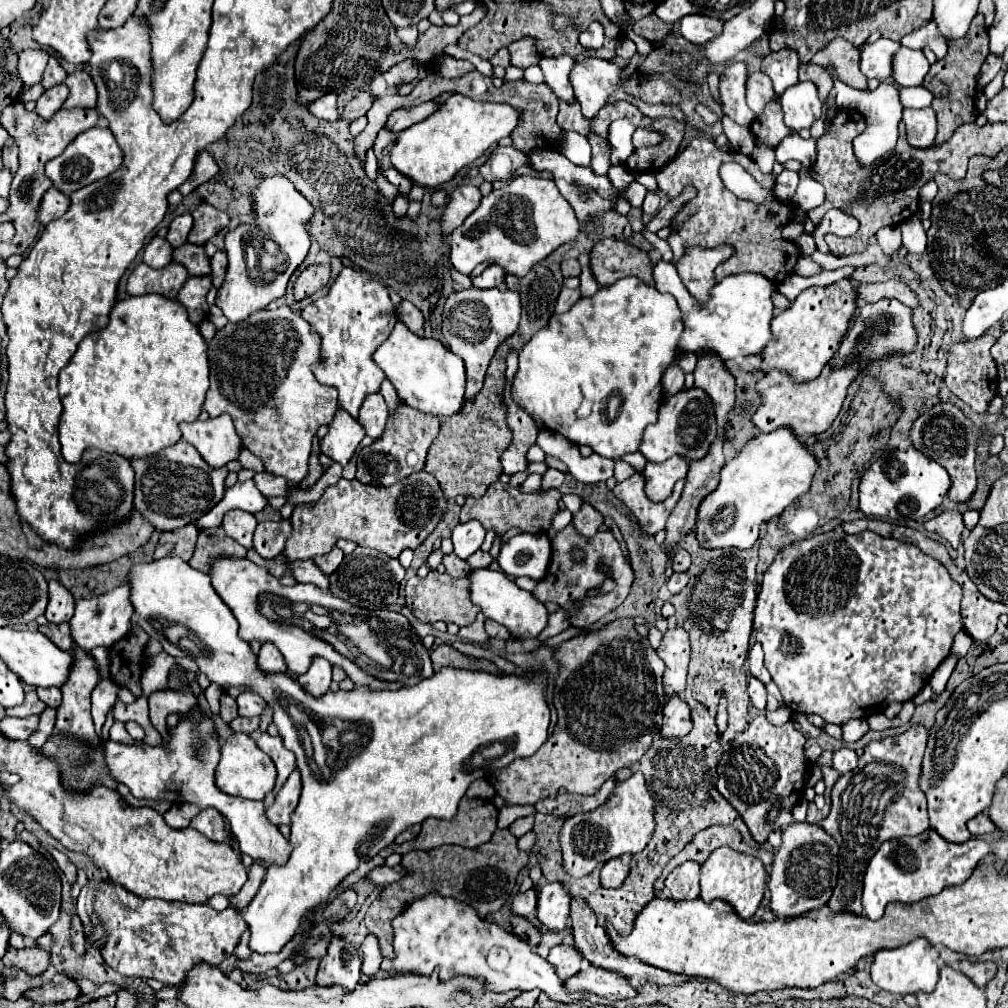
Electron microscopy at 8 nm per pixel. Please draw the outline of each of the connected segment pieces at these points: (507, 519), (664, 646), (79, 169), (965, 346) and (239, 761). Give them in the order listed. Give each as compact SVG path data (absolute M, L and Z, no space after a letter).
M495 482L489 486L489 490L485 492L483 498L479 498L479 500L467 498L465 506L461 508L461 518L475 518L483 524L485 530L495 530L497 536L503 536L513 526L517 526L529 534L541 534L551 528L551 520L559 512L559 500L561 500L559 490L549 490L543 494L539 494L539 492L523 494L523 492L519 492L519 488Z
M671 628L665 632L661 646L657 648L657 656L665 662L663 688L667 698L671 698L673 694L681 696L681 692L685 690L689 652L689 636L683 628Z
M89 128L87 132L81 132L67 148L61 156L53 158L51 162L47 162L45 166L45 174L53 180L53 184L63 192L63 194L71 194L83 186L89 186L91 182L97 182L101 178L107 178L109 174L113 174L119 166L123 164L123 152L117 144L117 140L113 138L111 130L103 130L103 128Z
M985 334L975 340L957 342L949 348L945 384L959 400L967 402L975 412L985 412L991 398L997 394L997 382L999 382L997 364L995 364L990 352L993 344L995 344L995 338L991 334Z
M233 734L229 736L221 746L221 758L215 770L215 782L219 790L223 790L229 796L241 796L249 800L263 800L275 786L275 766L273 760L257 748L255 740L247 734Z

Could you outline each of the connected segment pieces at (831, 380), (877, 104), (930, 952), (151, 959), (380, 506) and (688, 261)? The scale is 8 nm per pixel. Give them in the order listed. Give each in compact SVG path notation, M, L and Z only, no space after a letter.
M879 300L875 304L865 304L861 308L859 320L853 324L847 338L843 340L841 350L837 350L837 354L825 364L819 378L805 384L795 384L787 374L781 374L777 370L759 378L755 390L761 396L763 406L755 408L755 412L751 414L751 422L761 432L773 432L785 426L793 428L793 434L797 434L797 438L803 438L807 434L821 434L837 418L847 394L847 386L853 378L859 376L861 366L867 366L869 362L885 358L893 352L909 354L913 346L915 330L911 324L911 308L907 308L899 300Z
M830 68L829 72L833 82L835 82L835 100L837 100L837 106L839 108L859 110L865 116L867 128L865 128L863 134L859 134L853 140L853 150L855 150L855 156L857 156L859 164L861 166L869 166L877 158L881 158L883 154L887 154L889 150L893 150L893 146L897 144L897 124L901 122L901 112L903 112L903 104L899 102L899 88L895 84L881 82L871 92L867 92L867 90L855 90L855 88L849 88L843 82L837 80L834 68Z
M917 938L893 950L879 950L871 966L871 978L881 990L901 994L901 996L917 994L919 990L933 992L939 980L939 952L925 938Z
M103 880L95 894L95 916L103 928L101 956L105 964L123 976L155 978L165 986L177 986L187 972L201 962L219 966L235 950L239 936L247 930L243 914L235 908L215 912L207 904L183 904L145 900L129 894L121 884Z
M425 470L415 472L409 478L397 482L393 486L387 486L387 488L385 486L369 486L369 484L361 484L359 480L345 480L345 478L341 478L335 486L329 486L325 490L325 494L315 504L315 508L297 506L293 510L293 516L291 516L293 534L287 538L283 554L291 562L295 562L295 560L309 560L309 558L315 558L319 554L331 552L335 542L339 538L345 538L345 540L355 542L357 546L375 548L375 550L387 554L389 558L399 558L399 554L405 548L415 550L419 544L423 544L425 538L443 520L445 512L447 512L447 498L445 498L439 482L431 474L427 474Z
M723 244L717 248L701 248L701 246L691 246L683 258L677 260L677 272L687 286L687 290L697 298L699 302L705 302L709 298L709 290L715 284L713 270L731 258L733 246Z

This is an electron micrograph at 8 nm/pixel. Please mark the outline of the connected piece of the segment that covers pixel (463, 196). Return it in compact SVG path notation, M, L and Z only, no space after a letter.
M471 184L457 186L449 194L449 202L441 214L441 232L443 236L449 236L457 226L465 222L465 218L479 206L481 202L481 192L479 188Z

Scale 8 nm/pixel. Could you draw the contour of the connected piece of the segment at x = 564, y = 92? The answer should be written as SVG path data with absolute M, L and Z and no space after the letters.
M557 56L557 58L541 58L539 68L545 74L545 84L563 100L563 102L573 102L573 86L569 82L569 72L573 68L573 58L571 56Z

